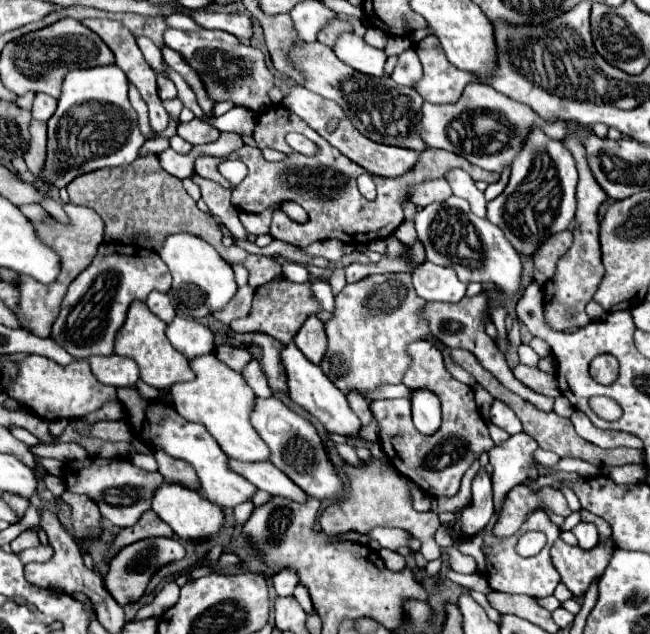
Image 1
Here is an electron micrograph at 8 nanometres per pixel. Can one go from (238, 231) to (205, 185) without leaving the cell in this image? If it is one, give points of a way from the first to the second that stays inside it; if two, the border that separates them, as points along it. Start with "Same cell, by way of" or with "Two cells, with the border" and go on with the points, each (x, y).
Same cell, by way of (217, 209)

